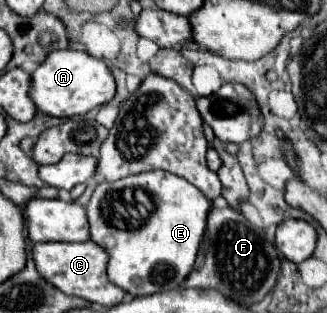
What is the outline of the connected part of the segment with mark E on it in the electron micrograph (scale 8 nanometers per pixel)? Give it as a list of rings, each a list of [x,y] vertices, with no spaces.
[[[163,170],[143,172],[121,178],[117,182],[99,184],[87,206],[87,218],[91,226],[91,240],[103,246],[111,256],[107,266],[109,280],[121,286],[131,296],[147,296],[153,292],[177,290],[179,286],[183,286],[195,264],[201,238],[207,226],[207,214],[211,208],[213,202],[205,194],[201,194],[201,190],[197,190],[185,178]]]

